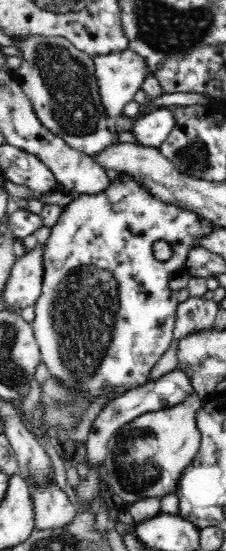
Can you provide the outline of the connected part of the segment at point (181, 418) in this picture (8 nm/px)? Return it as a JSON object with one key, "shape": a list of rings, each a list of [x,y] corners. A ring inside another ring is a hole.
{"shape":[[[193,392],[173,406],[137,415],[120,426],[106,444],[101,480],[107,492],[118,494],[131,503],[148,496],[160,498],[165,493],[175,493],[181,473],[193,462],[201,444],[197,414],[203,409],[204,402]]]}

